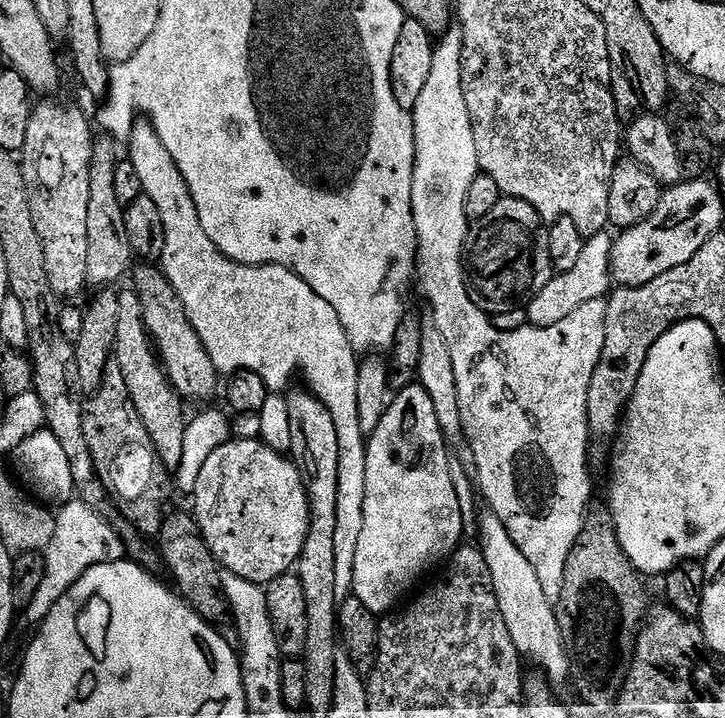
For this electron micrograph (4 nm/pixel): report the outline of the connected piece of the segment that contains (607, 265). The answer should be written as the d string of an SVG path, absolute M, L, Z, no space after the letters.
M603 231L597 236L587 237L584 241L582 255L578 257L578 263L571 270L553 275L551 282L542 286L539 294L527 301L526 320L531 327L554 326L554 322L562 322L562 318L574 314L574 310L578 310L578 306L582 306L591 300L605 299L609 295L614 284L611 273L614 240L611 235L609 237L608 235L607 231Z

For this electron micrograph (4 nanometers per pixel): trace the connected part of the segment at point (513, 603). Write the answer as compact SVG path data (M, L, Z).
M491 510L481 511L478 516L479 528L478 547L486 558L494 594L498 598L498 610L502 610L502 618L506 622L506 630L510 630L514 646L525 661L533 660L540 667L537 669L553 685L559 686L568 676L570 657L564 646L553 601L546 598L538 583L538 573L534 571L534 566L530 566L526 554L514 546L514 538L510 538L506 526L502 526L502 518L498 518L498 514Z

